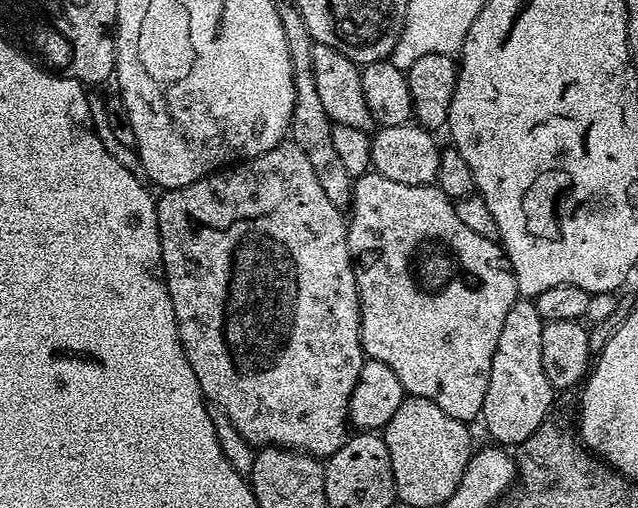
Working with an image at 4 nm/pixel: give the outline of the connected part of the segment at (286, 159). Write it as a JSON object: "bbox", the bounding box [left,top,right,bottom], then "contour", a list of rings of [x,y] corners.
{"bbox":[156,140,364,460],"contour":[[[283,140],[276,148],[272,148],[268,152],[264,152],[255,158],[247,158],[237,164],[231,165],[229,168],[223,168],[207,178],[196,180],[192,184],[188,184],[184,188],[176,188],[175,190],[165,191],[161,195],[163,198],[156,202],[158,211],[158,249],[160,251],[160,270],[164,275],[166,284],[166,293],[172,300],[172,308],[174,309],[174,325],[176,327],[176,336],[182,345],[182,354],[188,356],[188,364],[190,370],[196,372],[196,380],[200,393],[206,397],[207,403],[219,406],[228,416],[228,420],[232,420],[232,424],[236,428],[236,432],[240,432],[240,436],[244,436],[244,440],[249,442],[255,448],[263,446],[280,446],[284,450],[301,450],[303,454],[313,454],[319,460],[325,460],[330,455],[336,453],[342,447],[348,437],[348,423],[350,422],[350,397],[356,388],[356,380],[360,376],[360,368],[364,361],[362,353],[362,341],[360,340],[360,324],[362,317],[360,316],[360,302],[358,300],[358,289],[356,288],[356,276],[354,275],[354,261],[350,258],[348,252],[348,236],[346,228],[348,218],[343,211],[336,208],[336,204],[332,204],[332,200],[328,200],[324,188],[320,188],[320,183],[316,181],[316,172],[312,172],[312,164],[308,164],[308,156],[304,156],[304,152],[300,152],[300,148],[295,142]]]}

